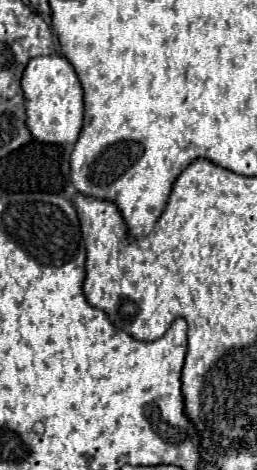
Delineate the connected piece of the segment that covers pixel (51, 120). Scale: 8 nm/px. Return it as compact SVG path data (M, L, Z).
M65 56L31 58L21 78L21 90L27 114L25 124L35 140L47 144L77 142L83 126L83 88Z

